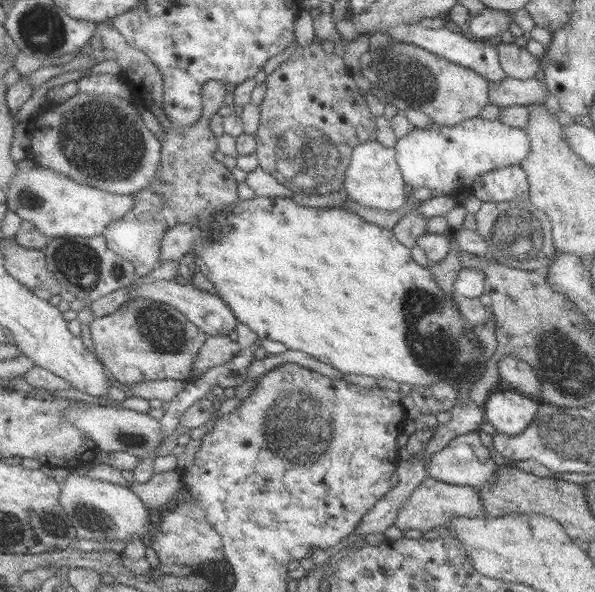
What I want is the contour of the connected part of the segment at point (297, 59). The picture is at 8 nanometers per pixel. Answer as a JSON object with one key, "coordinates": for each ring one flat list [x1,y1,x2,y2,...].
{"coordinates":[[313,38,306,48,297,47,287,60,283,61,276,69,266,76,264,80,266,91,260,104,260,118,257,130,254,132,256,139,256,154,258,166,279,182,283,182,281,174,275,172,275,164,269,164,269,154,273,156,277,138,287,128,295,126,313,126,323,132,335,150,339,152,337,172,333,174,333,190,345,193,342,185,344,170,350,161,351,151,358,144,373,141,376,138,376,118,371,115,365,102,365,95,355,85,350,77,350,71,343,64,341,58,335,57,333,52,328,54,321,49,323,40]]}

